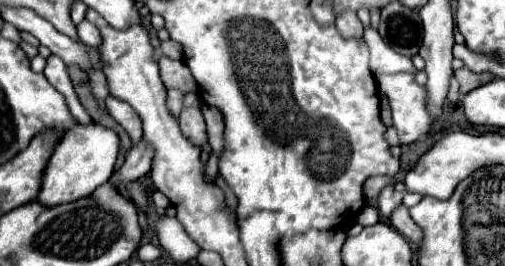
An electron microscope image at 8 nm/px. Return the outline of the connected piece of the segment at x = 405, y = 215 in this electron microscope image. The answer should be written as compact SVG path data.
M403 205L399 207L399 211L395 211L395 215L391 215L391 225L405 237L409 239L411 243L419 245L421 239L423 239L423 231L419 229L419 225L415 225L415 221L409 217L409 209Z

